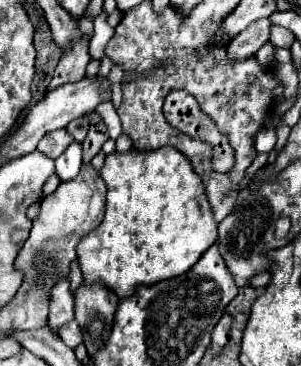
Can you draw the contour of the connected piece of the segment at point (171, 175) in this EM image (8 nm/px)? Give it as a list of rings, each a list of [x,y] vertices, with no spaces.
[[[162,146],[148,152],[134,148],[128,152],[112,152],[106,156],[106,164],[100,170],[100,176],[108,186],[106,216],[102,224],[78,244],[78,260],[86,284],[100,280],[120,298],[126,298],[132,296],[138,286],[152,286],[160,280],[168,280],[188,272],[198,262],[198,258],[214,244],[216,220],[206,198],[204,182],[180,150]]]

